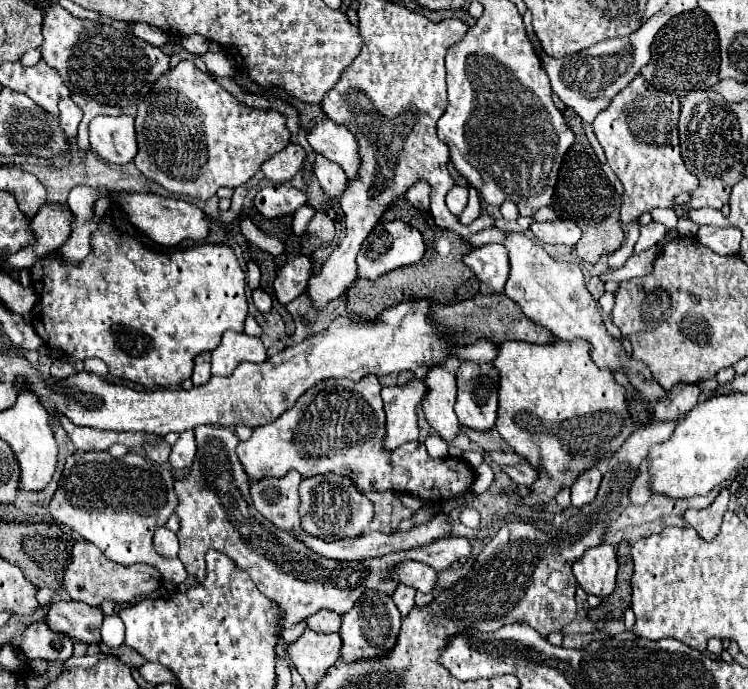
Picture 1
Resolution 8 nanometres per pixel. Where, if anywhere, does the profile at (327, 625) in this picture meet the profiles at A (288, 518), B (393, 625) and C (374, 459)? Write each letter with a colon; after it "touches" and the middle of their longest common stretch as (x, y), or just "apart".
A: apart
B: touches (340, 623)
C: apart

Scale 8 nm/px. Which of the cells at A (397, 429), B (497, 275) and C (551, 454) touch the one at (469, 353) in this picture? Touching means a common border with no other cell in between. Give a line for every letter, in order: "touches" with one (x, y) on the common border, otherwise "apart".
A: apart
B: apart
C: touches (495, 353)

